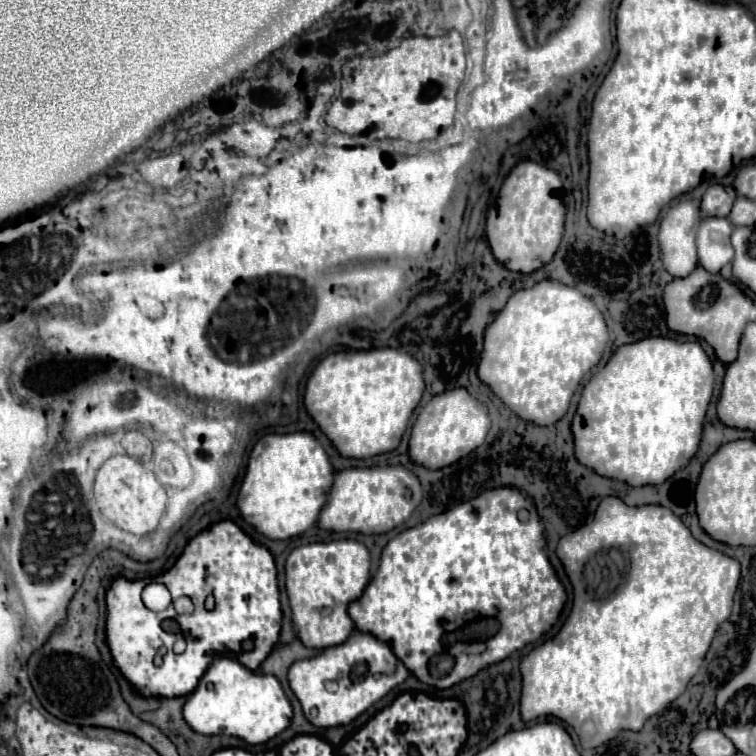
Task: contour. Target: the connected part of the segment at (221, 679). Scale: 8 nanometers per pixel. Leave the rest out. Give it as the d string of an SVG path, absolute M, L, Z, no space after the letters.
M219 657L209 665L197 689L187 697L183 705L183 719L197 733L233 735L247 741L249 745L261 745L273 739L289 727L291 717L291 703L287 701L277 677L253 673L229 657Z

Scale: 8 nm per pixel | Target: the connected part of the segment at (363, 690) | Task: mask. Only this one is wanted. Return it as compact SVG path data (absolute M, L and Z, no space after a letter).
M355 631L345 643L327 647L317 657L293 663L289 669L289 687L297 695L305 719L317 729L331 729L339 725L349 725L369 705L385 697L407 677L409 671L393 655L389 645L369 633Z

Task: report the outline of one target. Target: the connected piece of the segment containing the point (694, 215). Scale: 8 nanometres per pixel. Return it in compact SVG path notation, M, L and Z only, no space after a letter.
M679 201L661 219L659 247L661 261L673 277L687 277L697 267L695 231L699 227L699 207L693 201Z

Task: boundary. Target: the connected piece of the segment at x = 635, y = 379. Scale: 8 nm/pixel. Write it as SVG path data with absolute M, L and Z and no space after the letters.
M649 337L619 347L607 365L589 379L581 393L581 421L573 421L571 425L577 461L597 475L623 481L631 487L665 483L697 453L713 381L711 361L697 341L679 343L675 339Z

